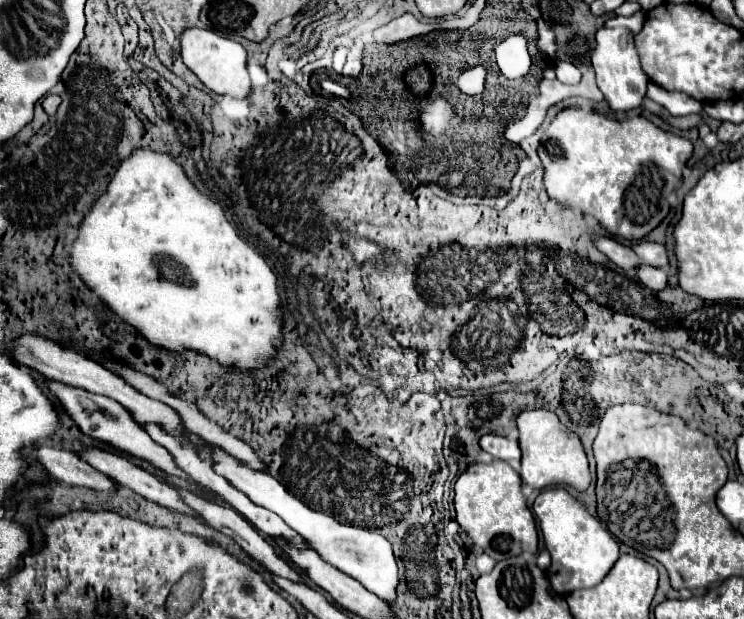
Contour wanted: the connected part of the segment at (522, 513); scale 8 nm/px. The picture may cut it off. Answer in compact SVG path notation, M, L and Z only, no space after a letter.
M493 460L489 464L469 464L455 482L453 504L459 526L477 548L497 562L523 552L537 552L537 524L521 492L521 476L507 462Z

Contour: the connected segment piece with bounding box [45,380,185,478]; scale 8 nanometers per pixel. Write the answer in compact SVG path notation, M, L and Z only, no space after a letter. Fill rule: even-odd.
M47 380L45 382L51 396L55 400L59 400L59 404L63 406L63 410L73 418L73 422L79 426L79 430L95 440L103 440L103 442L109 442L113 444L115 448L131 454L131 456L137 456L137 458L143 458L147 462L151 462L153 466L161 468L163 472L167 474L173 474L173 476L179 476L179 478L185 478L183 472L175 470L175 464L171 462L171 454L167 454L163 448L159 448L159 444L155 444L149 434L143 432L143 428L131 418L131 414L119 406L119 402L111 400L111 398L105 398L105 396L97 396L97 394L91 394L87 390L81 390L81 388L73 388L73 386L67 386L63 382L55 382L55 380Z

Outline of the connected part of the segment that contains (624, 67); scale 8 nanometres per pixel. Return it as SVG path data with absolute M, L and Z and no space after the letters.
M603 26L597 32L597 46L591 54L591 62L597 74L599 90L605 94L605 100L609 102L613 110L623 112L623 110L633 110L641 106L649 80L641 70L635 42L633 42L633 32L629 28L605 28Z

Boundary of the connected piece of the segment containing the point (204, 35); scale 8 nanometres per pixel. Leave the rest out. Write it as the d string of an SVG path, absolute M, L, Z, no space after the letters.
M187 28L179 36L181 58L185 66L215 94L229 94L233 98L247 98L251 92L251 80L247 72L247 52L239 42L223 38L213 30Z

